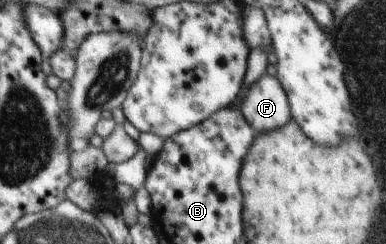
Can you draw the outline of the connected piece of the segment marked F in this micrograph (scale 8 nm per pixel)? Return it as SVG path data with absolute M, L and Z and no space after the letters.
M273 71L252 85L240 112L256 134L279 129L292 119L286 91Z

